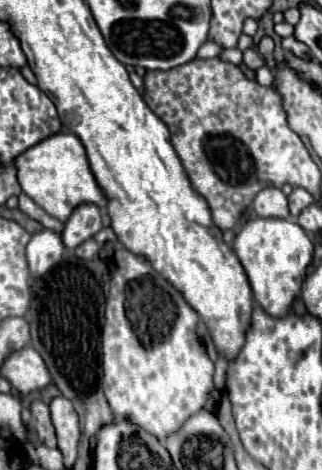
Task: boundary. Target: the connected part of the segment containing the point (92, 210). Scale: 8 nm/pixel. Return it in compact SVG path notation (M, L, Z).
M79 204L63 228L63 244L73 250L87 238L95 236L101 230L101 210L95 204Z

